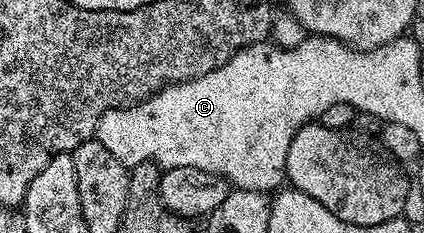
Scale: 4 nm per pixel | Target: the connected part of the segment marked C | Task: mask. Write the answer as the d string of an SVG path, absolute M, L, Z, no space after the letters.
M311 35L306 39L310 40L300 41L295 48L277 48L271 42L250 44L208 74L181 84L167 84L138 104L108 110L98 120L96 139L131 170L151 162L162 170L192 166L224 177L234 188L273 193L281 189L286 180L285 159L292 138L305 124L321 118L328 106L348 102L357 111L371 112L382 120L390 116L386 104L374 108L374 100L370 100L370 92L374 92L378 84L374 84L374 64L370 64L370 72L366 72L366 60L374 60L374 56L327 36Z

